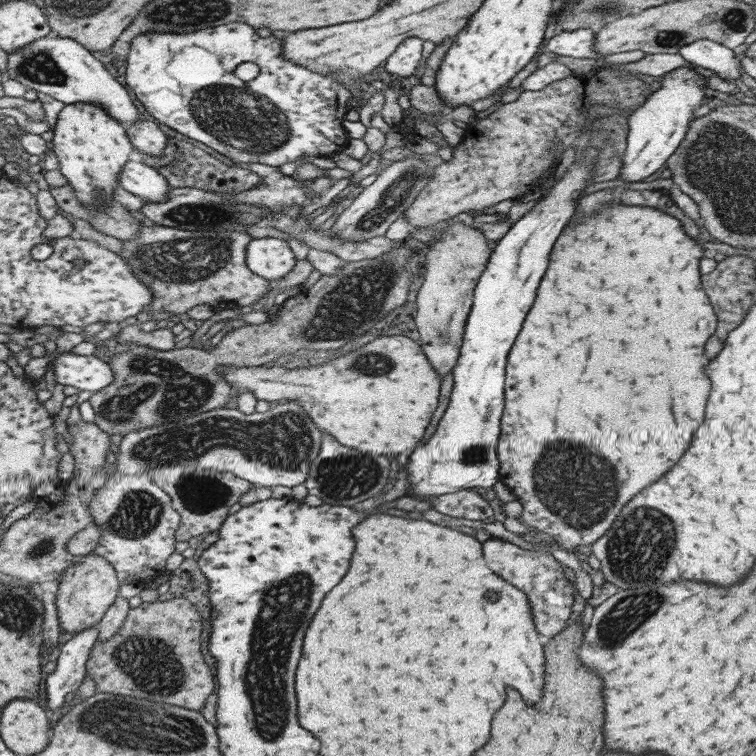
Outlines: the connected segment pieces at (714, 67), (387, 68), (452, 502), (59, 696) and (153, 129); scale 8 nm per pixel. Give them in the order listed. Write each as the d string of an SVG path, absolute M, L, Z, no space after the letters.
M701 38L681 46L677 53L690 64L711 70L723 80L735 80L741 76L742 69L739 59L733 55L733 49L719 43Z
M415 36L403 38L403 42L397 44L397 48L391 52L379 70L389 77L406 77L413 74L421 60L421 44L422 40Z
M469 489L441 494L441 496L427 496L425 500L427 499L431 508L453 518L486 522L493 516L493 511L485 497L480 492Z
M97 625L91 628L85 628L77 634L73 634L70 640L62 642L58 646L58 652L54 654L55 668L45 678L46 708L52 711L63 706L65 694L77 690L79 683L85 675L85 662L93 648L97 637Z
M141 120L135 125L127 127L124 130L126 138L138 152L143 152L152 158L163 156L163 148L165 147L166 137L159 130L157 122Z

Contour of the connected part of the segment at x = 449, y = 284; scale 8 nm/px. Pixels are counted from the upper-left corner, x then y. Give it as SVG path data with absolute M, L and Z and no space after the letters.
M456 222L446 226L445 232L433 243L427 244L423 263L423 281L417 290L415 327L421 350L431 362L439 378L452 372L459 356L463 329L469 314L473 288L487 264L490 249L481 232L471 225Z

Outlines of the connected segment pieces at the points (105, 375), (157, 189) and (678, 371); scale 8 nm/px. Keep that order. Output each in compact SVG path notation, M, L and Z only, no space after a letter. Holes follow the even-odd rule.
M71 352L51 356L52 372L55 383L77 388L80 391L95 392L111 385L113 371L101 358L76 355Z
M127 162L118 175L118 187L141 197L144 202L165 202L171 185L162 176L149 166L139 162Z
M613 204L609 210L603 210L599 216L583 222L579 218L573 226L566 224L564 230L555 240L549 254L545 276L541 277L539 290L535 292L535 302L527 311L521 328L507 354L504 368L504 405L500 418L500 433L496 446L498 460L498 480L521 500L521 520L533 531L543 532L543 541L552 539L551 555L557 562L571 568L574 572L574 589L587 600L591 596L592 582L589 574L579 564L579 546L593 544L611 528L613 520L621 512L623 504L629 502L639 490L659 480L689 448L693 432L703 422L703 408L709 394L709 378L705 376L707 358L703 356L703 346L707 338L713 334L718 324L707 296L703 294L699 282L699 258L703 250L699 244L689 240L681 228L681 224L661 214L653 208L637 208L637 206L621 206ZM589 456L593 462L589 466L577 466L577 458Z

